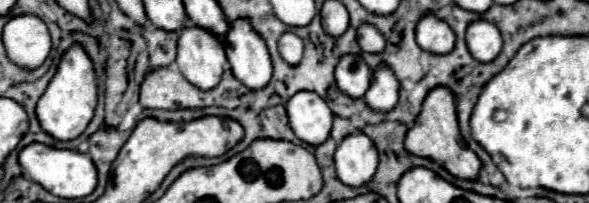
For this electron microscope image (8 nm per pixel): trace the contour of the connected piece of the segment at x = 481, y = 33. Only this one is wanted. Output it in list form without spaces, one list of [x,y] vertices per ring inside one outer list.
[[[478,19],[468,25],[466,43],[476,61],[488,63],[502,49],[502,35],[494,23],[488,23],[486,19]]]

